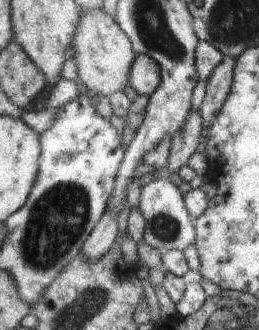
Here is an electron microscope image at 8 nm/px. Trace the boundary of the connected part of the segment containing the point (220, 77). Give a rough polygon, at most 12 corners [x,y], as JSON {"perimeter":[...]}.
{"perimeter":[[226,57],[208,80],[200,108],[209,127],[235,83],[237,60]]}

